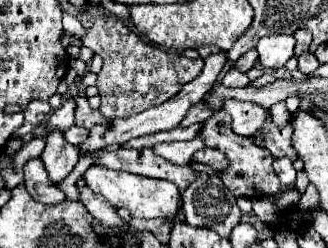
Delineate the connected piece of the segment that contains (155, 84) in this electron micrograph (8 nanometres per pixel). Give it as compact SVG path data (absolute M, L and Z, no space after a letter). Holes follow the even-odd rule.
M98 16L80 42L104 60L96 88L102 98L100 112L106 118L128 118L170 100L184 84L192 82L204 66L202 60L190 60L178 52L152 46L116 16ZM102 36L108 36L108 40L102 40Z

